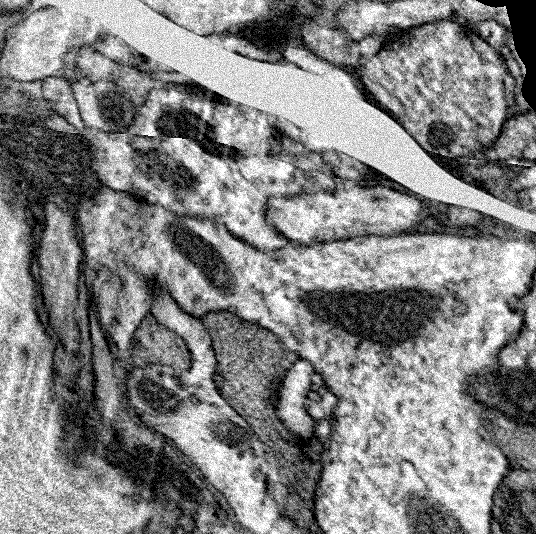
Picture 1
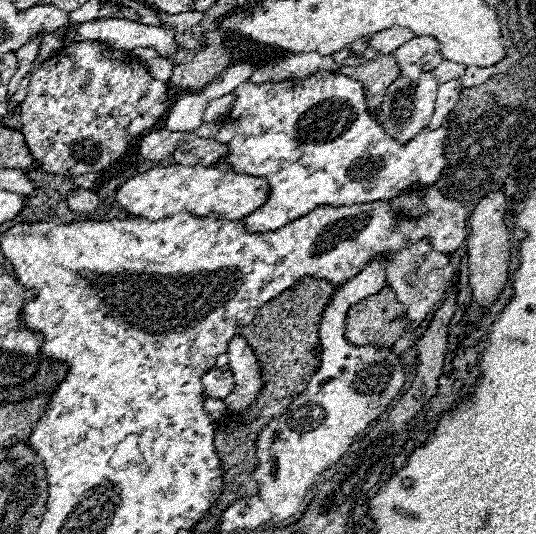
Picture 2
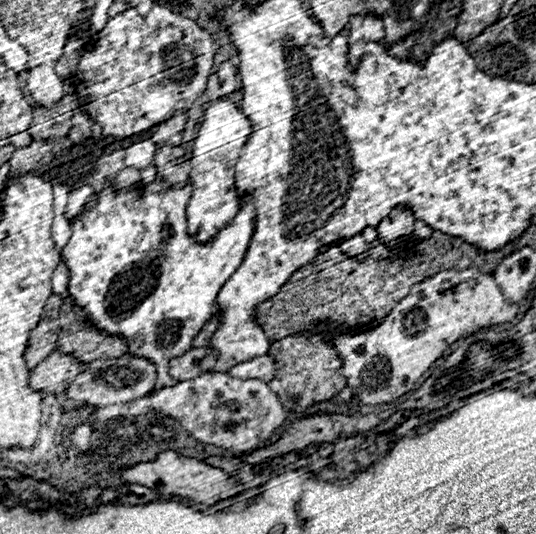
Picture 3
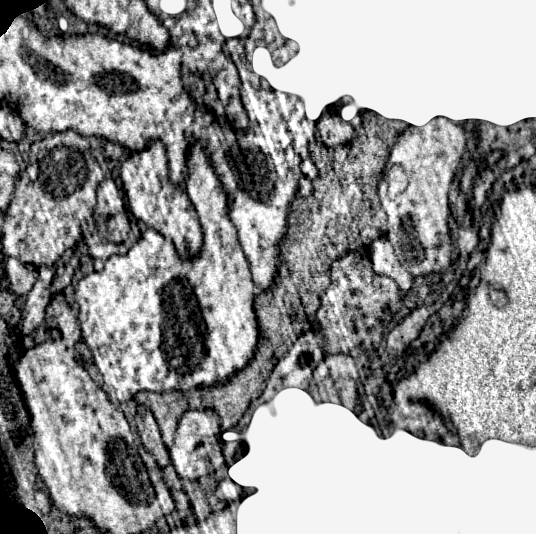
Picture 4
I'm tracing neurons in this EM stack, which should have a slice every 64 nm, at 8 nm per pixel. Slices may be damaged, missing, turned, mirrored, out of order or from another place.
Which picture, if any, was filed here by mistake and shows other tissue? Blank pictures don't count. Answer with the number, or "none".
none

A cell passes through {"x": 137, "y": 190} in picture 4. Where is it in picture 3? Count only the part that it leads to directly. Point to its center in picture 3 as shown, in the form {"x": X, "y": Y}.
{"x": 214, "y": 157}

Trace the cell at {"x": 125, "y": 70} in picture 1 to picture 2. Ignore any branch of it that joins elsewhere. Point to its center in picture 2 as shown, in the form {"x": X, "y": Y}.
{"x": 376, "y": 75}

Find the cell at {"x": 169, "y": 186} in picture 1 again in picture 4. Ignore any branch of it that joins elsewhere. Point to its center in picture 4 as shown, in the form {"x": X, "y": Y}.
{"x": 153, "y": 321}

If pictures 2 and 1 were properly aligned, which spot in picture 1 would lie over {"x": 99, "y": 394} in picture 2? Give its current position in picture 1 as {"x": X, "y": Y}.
{"x": 441, "y": 416}

